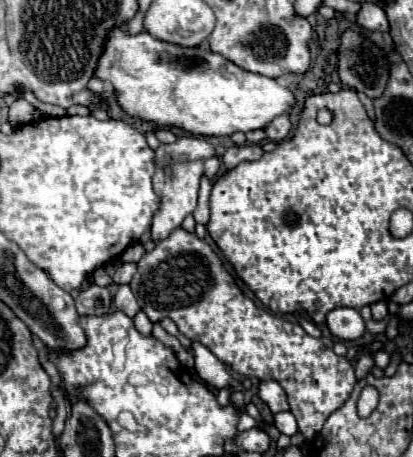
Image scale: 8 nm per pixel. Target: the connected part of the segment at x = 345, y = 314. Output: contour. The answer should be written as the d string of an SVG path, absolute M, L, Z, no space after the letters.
M337 308L327 314L327 326L341 340L357 340L365 334L365 322L353 308Z

